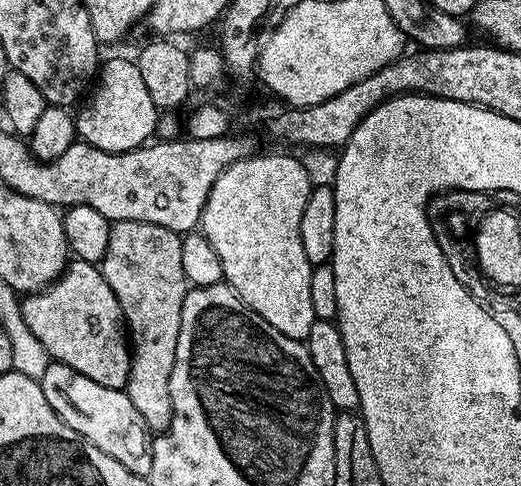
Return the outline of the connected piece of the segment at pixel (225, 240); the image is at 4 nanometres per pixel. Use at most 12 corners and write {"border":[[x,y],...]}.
{"border":[[245,155],[199,232],[224,281],[274,331],[318,320],[296,157]]}

